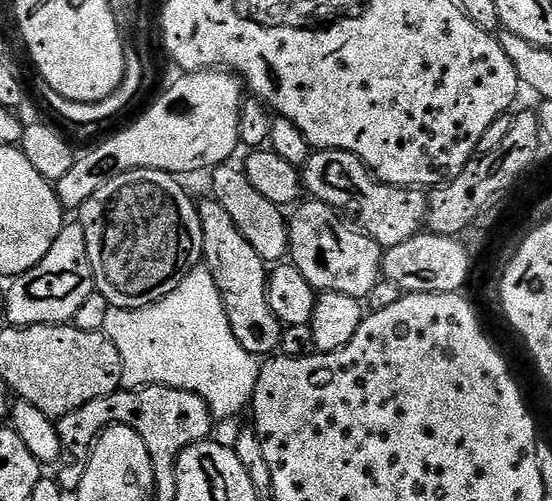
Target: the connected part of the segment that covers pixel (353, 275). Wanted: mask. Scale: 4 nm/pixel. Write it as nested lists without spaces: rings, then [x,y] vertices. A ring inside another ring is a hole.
[[[316,201],[308,202],[302,202],[293,212],[298,211],[289,219],[289,255],[293,266],[299,269],[299,273],[303,273],[303,277],[307,277],[309,284],[318,293],[334,291],[350,295],[352,299],[364,300],[371,293],[371,289],[375,289],[375,285],[383,278],[382,247],[356,226],[348,227],[341,220],[342,216],[339,212],[331,205]]]

